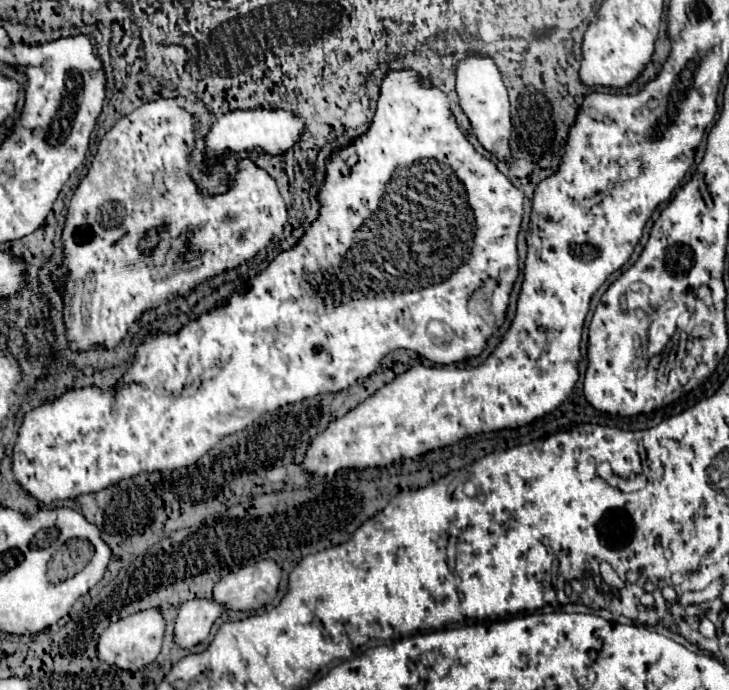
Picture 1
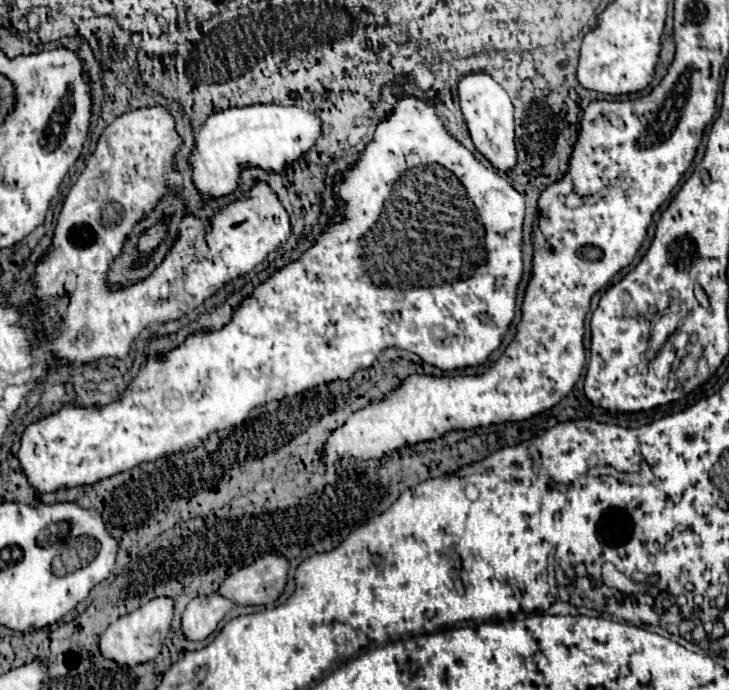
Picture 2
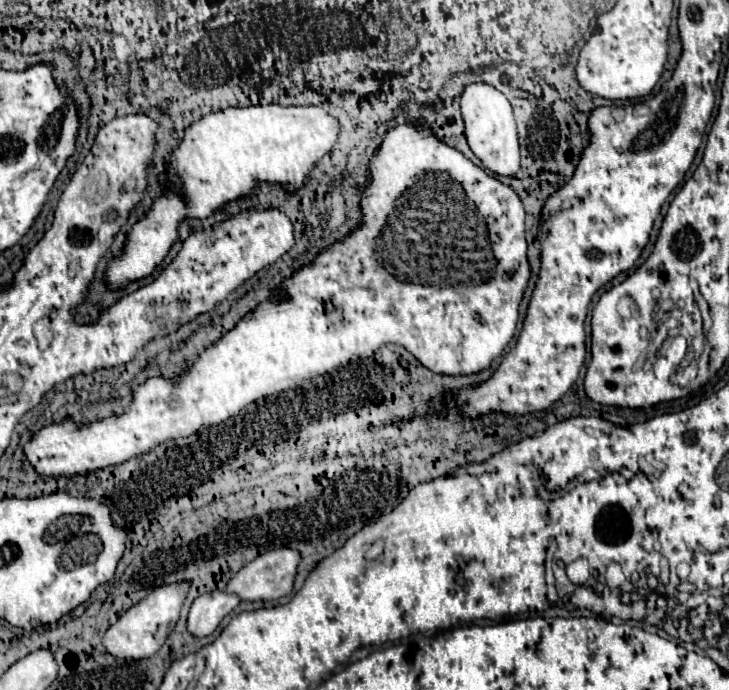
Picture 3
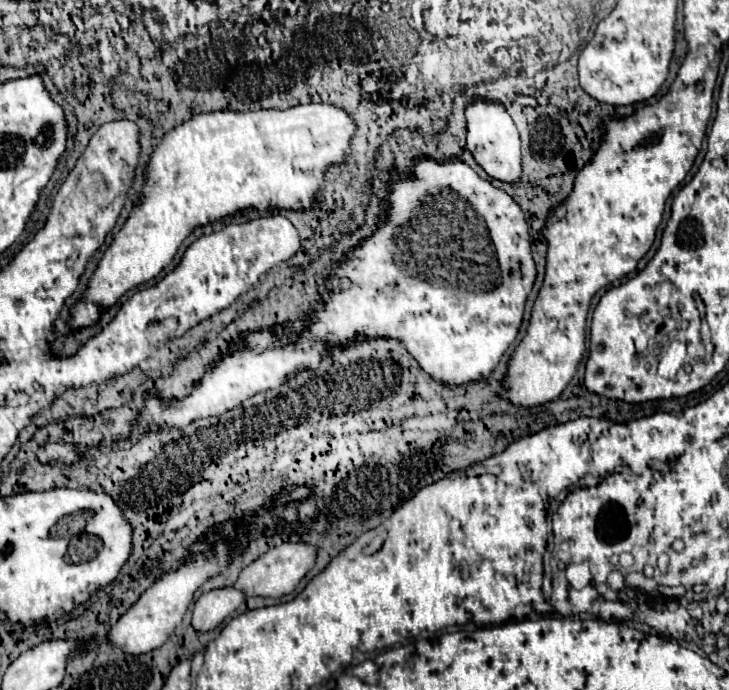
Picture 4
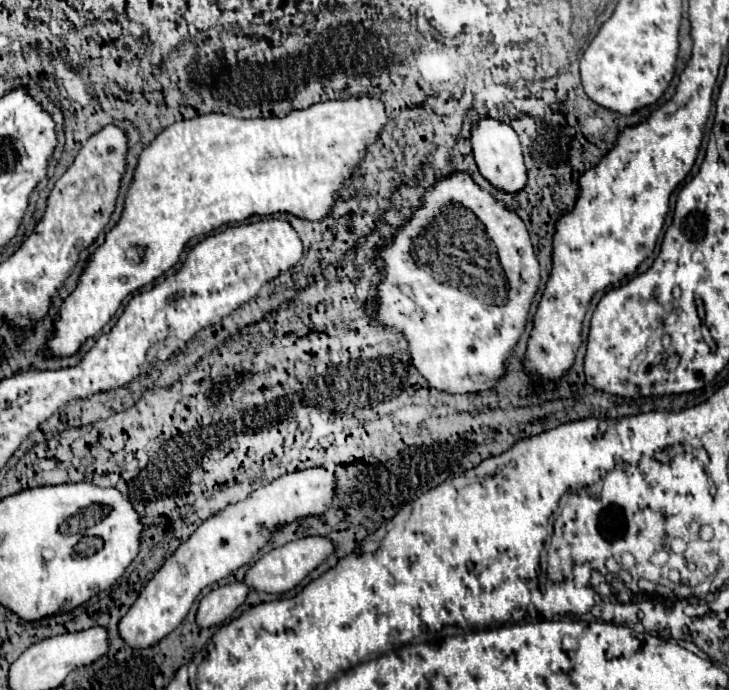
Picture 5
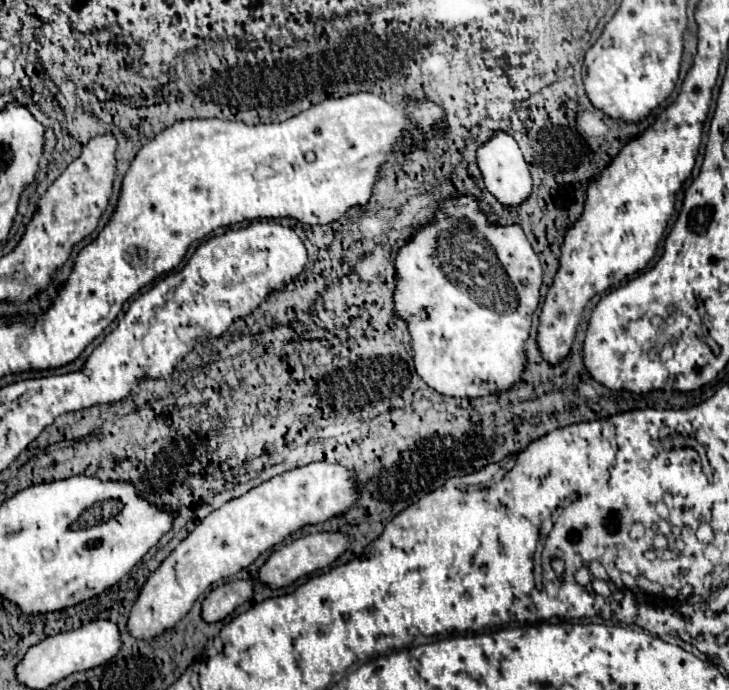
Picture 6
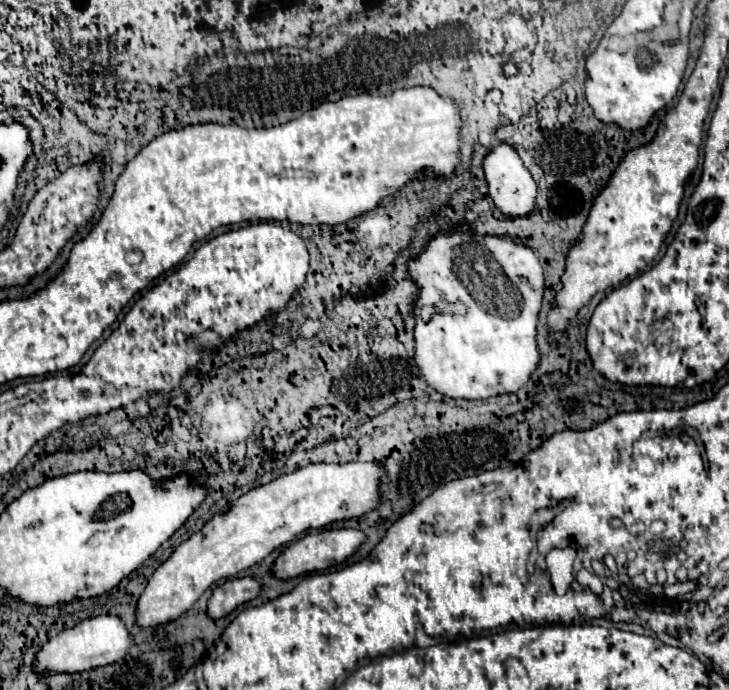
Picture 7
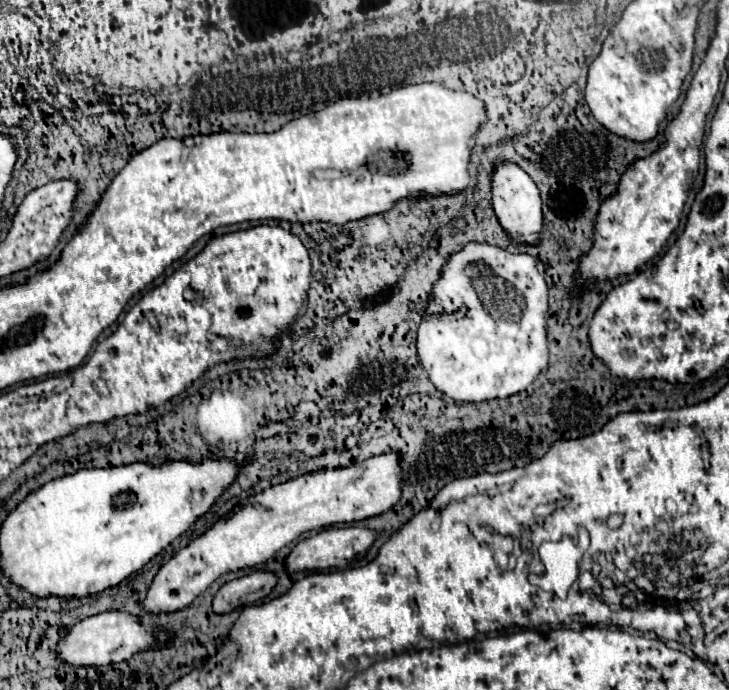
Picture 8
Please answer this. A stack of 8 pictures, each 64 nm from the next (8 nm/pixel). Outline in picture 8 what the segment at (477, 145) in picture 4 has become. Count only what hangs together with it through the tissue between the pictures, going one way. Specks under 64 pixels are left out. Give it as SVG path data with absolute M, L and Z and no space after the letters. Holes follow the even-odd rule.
M504 160L494 166L492 170L492 206L494 206L494 212L500 224L510 234L512 242L526 242L526 244L540 242L540 230L544 222L540 192L534 180L518 164Z

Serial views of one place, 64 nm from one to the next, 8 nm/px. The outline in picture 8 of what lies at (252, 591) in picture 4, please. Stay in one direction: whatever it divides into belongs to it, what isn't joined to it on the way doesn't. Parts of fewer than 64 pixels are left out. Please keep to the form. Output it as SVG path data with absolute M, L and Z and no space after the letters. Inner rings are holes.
M346 526L346 528L328 528L318 532L316 536L300 540L292 552L286 556L284 564L288 572L304 572L304 570L328 570L328 568L344 568L352 564L356 558L362 558L366 550L374 542L374 532L368 528Z

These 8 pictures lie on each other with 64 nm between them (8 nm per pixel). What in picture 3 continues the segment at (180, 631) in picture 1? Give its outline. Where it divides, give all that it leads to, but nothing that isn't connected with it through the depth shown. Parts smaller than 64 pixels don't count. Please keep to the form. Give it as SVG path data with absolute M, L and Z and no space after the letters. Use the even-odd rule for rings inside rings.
M210 592L204 596L198 596L188 612L186 628L192 636L208 636L212 634L224 616L228 616L236 604L240 604L240 598L226 592Z

